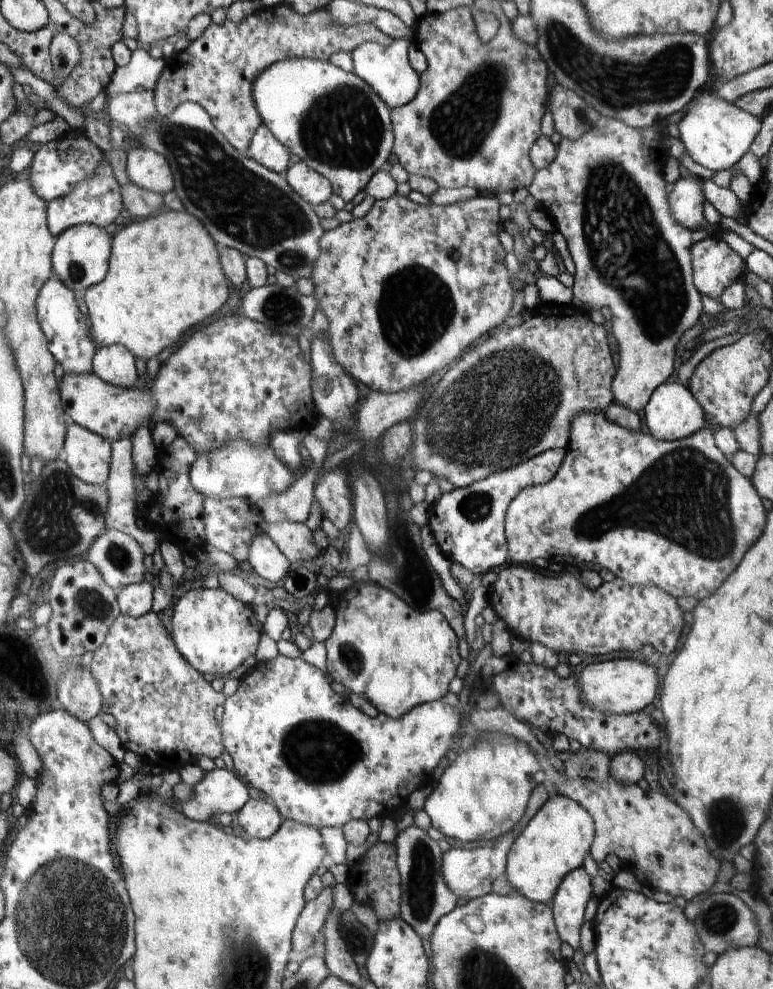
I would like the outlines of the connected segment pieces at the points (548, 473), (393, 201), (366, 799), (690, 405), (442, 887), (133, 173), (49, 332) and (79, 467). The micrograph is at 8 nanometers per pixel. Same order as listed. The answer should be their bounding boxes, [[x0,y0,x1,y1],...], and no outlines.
[[428,449,565,575],[311,196,512,393],[221,655,462,829],[642,381,706,441],[395,826,460,954],[125,145,174,195],[37,276,98,375],[65,422,112,486]]

